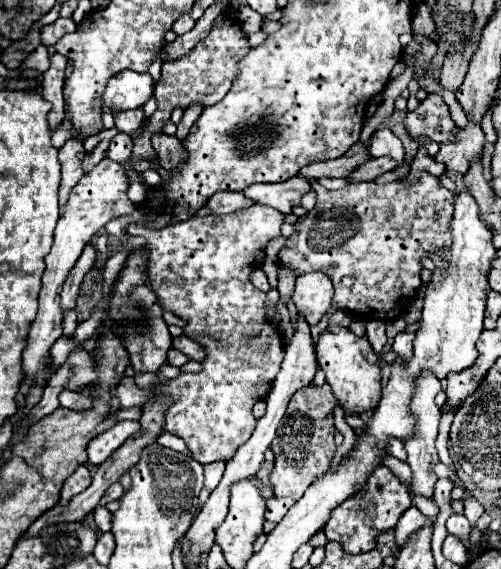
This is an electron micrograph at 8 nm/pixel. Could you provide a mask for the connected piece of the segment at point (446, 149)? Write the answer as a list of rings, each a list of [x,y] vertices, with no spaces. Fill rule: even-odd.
[[[468,124],[464,130],[456,130],[456,142],[440,146],[440,152],[434,156],[436,162],[442,162],[448,170],[466,174],[468,164],[472,160],[480,160],[480,150],[483,149],[485,135],[480,124]]]

